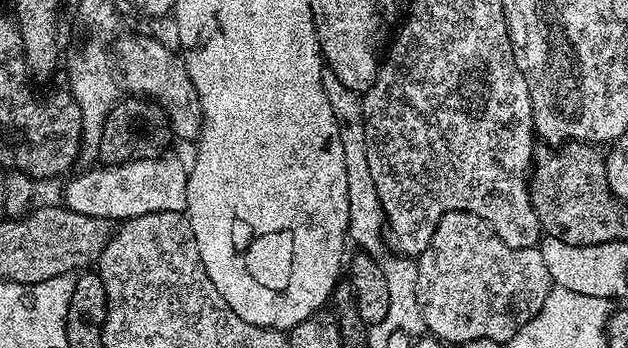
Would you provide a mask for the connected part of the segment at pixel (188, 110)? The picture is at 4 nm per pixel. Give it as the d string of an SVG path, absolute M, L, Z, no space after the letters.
M124 37L114 41L114 65L119 80L129 94L147 97L168 114L168 124L177 138L195 142L204 128L202 103L198 103L198 91L184 66L184 58L175 48L167 49L152 37Z

